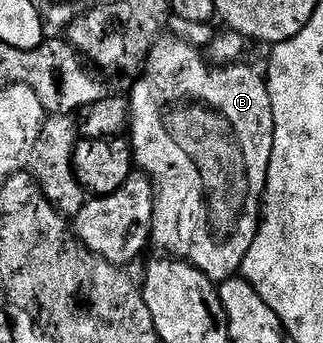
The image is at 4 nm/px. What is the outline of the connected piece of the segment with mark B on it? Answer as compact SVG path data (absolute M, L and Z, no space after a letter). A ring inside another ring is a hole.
M162 36L157 44L153 46L149 56L145 59L143 72L136 78L138 81L133 85L133 94L128 94L127 97L129 102L128 132L131 134L133 159L136 168L153 183L155 215L153 216L152 244L165 249L161 251L172 255L174 258L189 262L199 271L206 273L213 282L222 283L221 281L227 280L228 277L234 276L236 278L240 274L243 259L247 255L247 251L251 251L251 243L255 243L257 228L261 226L265 184L269 174L269 164L273 154L273 136L275 135L271 95L269 94L266 78L262 74L260 77L255 70L248 69L245 63L234 63L232 65L210 64L206 54L198 46L190 45L188 40L182 39L180 36L178 36L179 38L169 36Z

